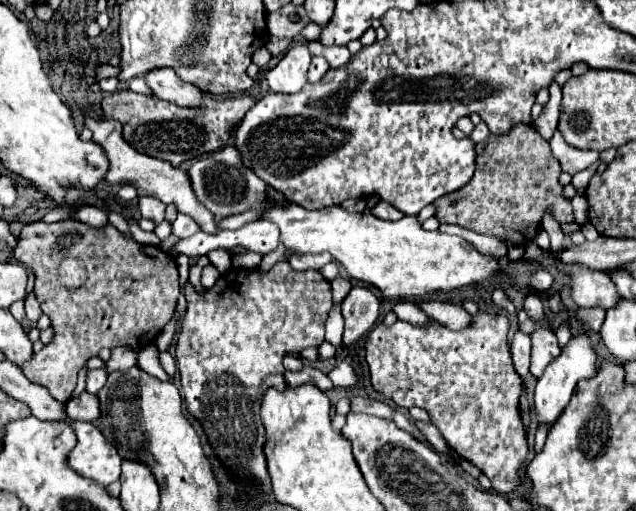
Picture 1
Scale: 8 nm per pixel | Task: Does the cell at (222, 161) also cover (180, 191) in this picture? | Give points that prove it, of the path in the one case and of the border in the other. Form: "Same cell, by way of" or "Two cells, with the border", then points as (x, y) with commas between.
Two cells, with the border (187, 171), (195, 198), (208, 211), (212, 212), (216, 221)

